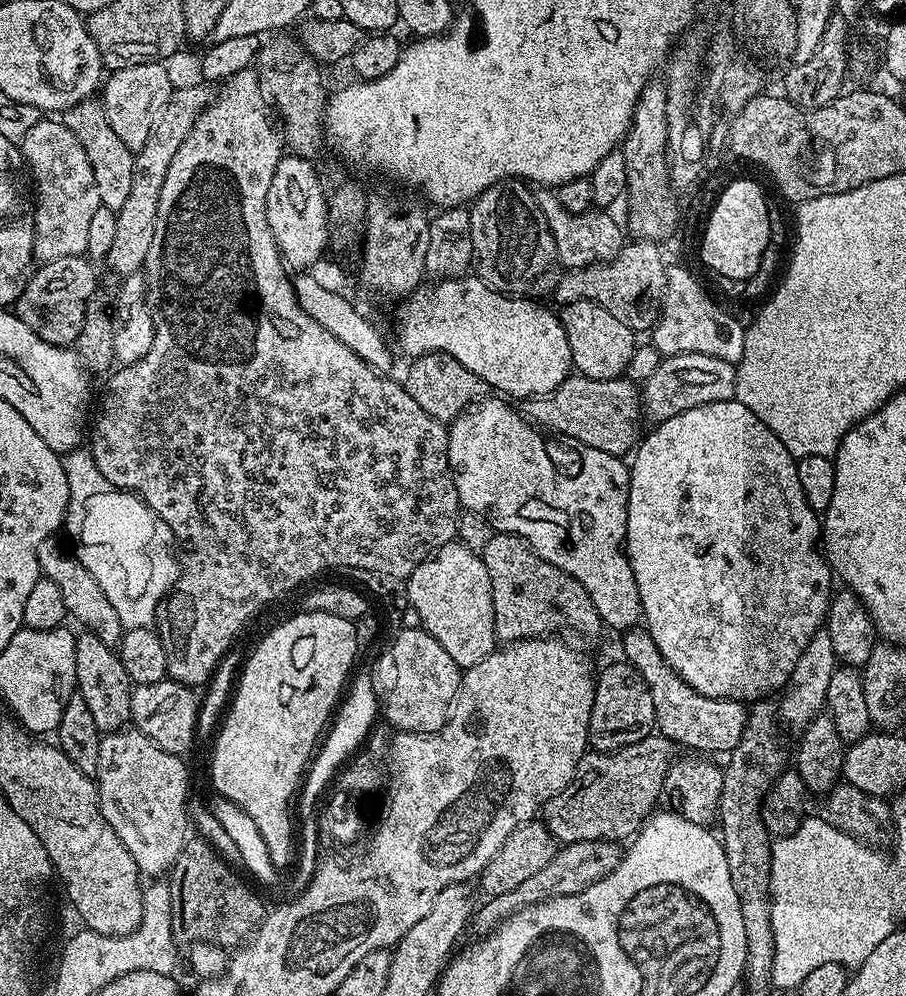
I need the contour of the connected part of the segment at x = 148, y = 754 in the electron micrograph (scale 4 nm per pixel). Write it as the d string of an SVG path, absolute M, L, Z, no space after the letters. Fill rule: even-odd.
M137 730L110 732L100 738L94 777L100 809L114 834L130 850L141 873L148 878L163 877L190 836L190 777L184 761L183 755L160 749L150 737Z

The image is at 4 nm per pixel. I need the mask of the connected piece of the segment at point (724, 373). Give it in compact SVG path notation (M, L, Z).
M674 354L673 356L665 356L661 359L658 370L654 370L654 374L650 374L648 380L643 381L642 384L642 416L645 421L652 420L653 425L666 422L666 418L670 418L679 412L686 410L694 410L694 406L706 406L710 402L726 402L727 400L735 400L736 398L736 365L726 362L722 358L714 358L710 354Z

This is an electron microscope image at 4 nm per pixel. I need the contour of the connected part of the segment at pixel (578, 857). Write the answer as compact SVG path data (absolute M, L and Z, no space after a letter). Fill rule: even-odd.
M587 840L586 842L574 842L557 847L555 854L534 874L526 878L510 894L498 894L497 896L485 899L484 905L477 907L474 912L474 928L480 934L495 929L502 920L507 920L513 912L528 907L529 904L540 904L543 900L553 900L559 896L578 894L586 890L594 882L606 878L620 865L622 848L619 843L611 840Z

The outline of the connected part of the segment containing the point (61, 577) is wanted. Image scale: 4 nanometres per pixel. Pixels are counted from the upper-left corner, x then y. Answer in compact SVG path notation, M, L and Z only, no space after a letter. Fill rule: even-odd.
M55 539L47 540L42 549L40 557L40 570L43 579L54 582L58 585L58 590L62 590L62 602L66 602L66 610L69 617L77 620L81 629L94 633L106 646L116 648L120 643L121 636L125 633L125 628L120 625L120 619L114 606L110 606L110 601L106 594L102 594L102 586L94 582L94 574L82 566L82 562L67 547L56 544Z

